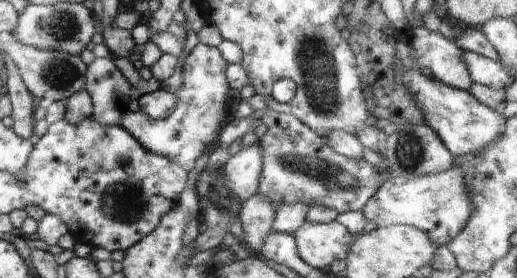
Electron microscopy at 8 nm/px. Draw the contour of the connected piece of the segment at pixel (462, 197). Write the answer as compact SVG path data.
M456 163L445 172L425 174L417 178L391 174L361 211L368 222L377 227L413 226L431 236L433 242L440 247L449 244L469 222L471 192L465 186L463 170Z

